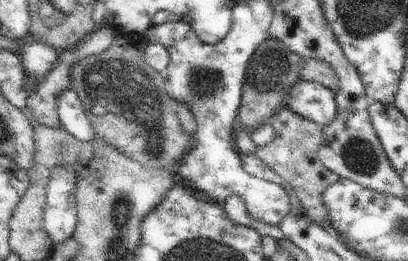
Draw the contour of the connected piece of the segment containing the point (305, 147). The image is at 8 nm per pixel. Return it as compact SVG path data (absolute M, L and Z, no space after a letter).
M287 107L277 112L272 117L271 123L275 129L275 139L267 145L255 147L253 154L291 185L307 217L313 223L325 229L331 228L331 219L327 215L327 207L323 205L321 197L333 183L339 181L340 177L329 171L319 159L319 147L323 143L322 127L297 115Z

